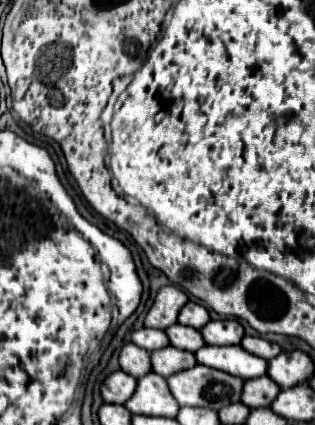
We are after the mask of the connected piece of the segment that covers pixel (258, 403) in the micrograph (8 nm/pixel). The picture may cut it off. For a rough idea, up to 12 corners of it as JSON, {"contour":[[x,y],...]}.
{"contour":[[268,375],[244,383],[242,403],[270,407],[280,387]]}

